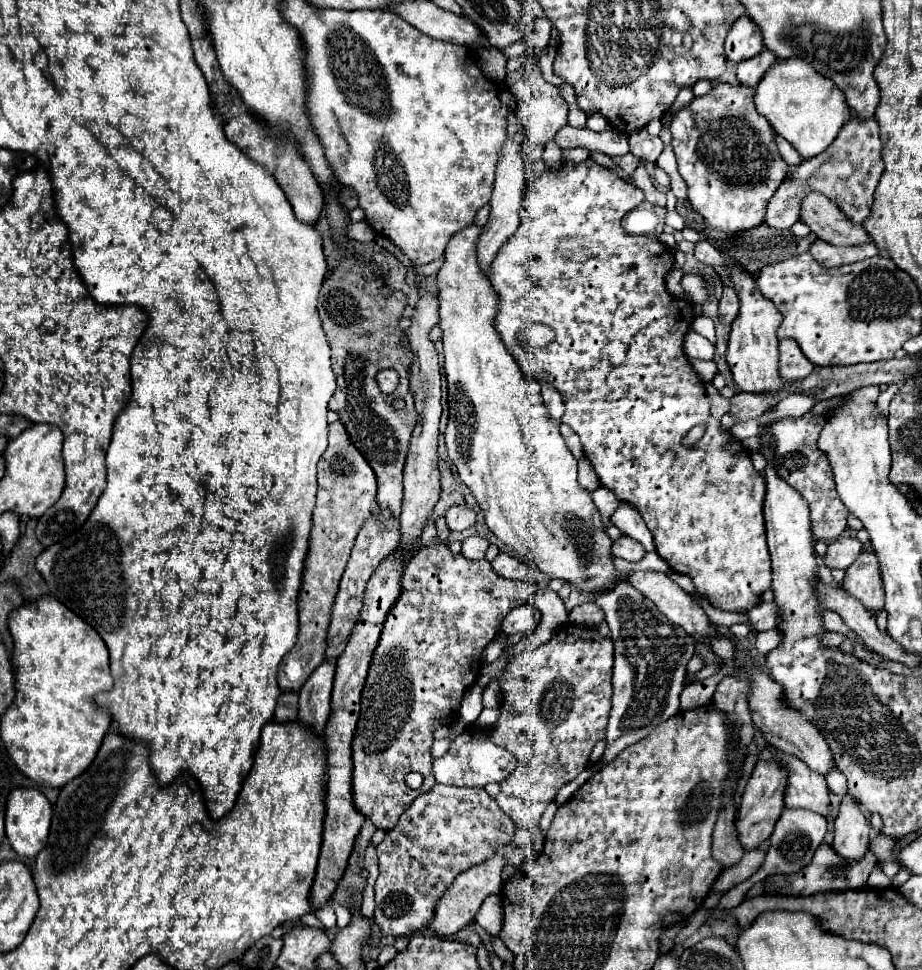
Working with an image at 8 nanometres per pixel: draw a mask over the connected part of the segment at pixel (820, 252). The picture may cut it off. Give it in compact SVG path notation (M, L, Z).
M815 240L809 248L811 256L821 262L821 266L841 266L849 262L861 262L869 256L877 256L877 246L873 242L861 246L831 246L823 240Z

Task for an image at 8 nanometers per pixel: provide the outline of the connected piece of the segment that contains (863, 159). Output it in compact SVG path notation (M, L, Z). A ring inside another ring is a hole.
M853 116L841 128L839 136L835 138L833 146L829 146L819 156L805 160L799 168L795 168L789 178L779 186L775 196L767 206L765 224L773 226L775 230L787 230L799 220L799 204L811 192L817 190L837 202L837 206L855 222L861 224L871 210L873 192L883 172L883 158L881 158L881 140L879 140L879 124L875 118L861 118Z

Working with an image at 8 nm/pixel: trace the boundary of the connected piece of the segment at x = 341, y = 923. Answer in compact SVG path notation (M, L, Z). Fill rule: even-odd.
M329 902L327 906L331 906L331 908L335 910L335 914L337 914L337 926L339 926L339 928L345 928L345 926L349 926L349 922L351 922L351 912L349 912L349 910L345 910L343 906L339 906L339 904L333 904L333 902Z

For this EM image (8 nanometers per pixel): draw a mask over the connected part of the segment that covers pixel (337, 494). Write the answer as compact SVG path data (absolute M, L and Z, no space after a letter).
M341 420L329 424L329 446L319 460L317 482L319 488L313 512L311 544L305 560L303 586L299 594L299 636L297 644L285 654L279 666L279 688L283 692L299 692L307 678L313 674L313 670L325 660L329 614L333 608L333 598L337 594L341 574L347 566L361 522L365 522L365 518L377 512L375 474L361 456L361 452L353 446Z

